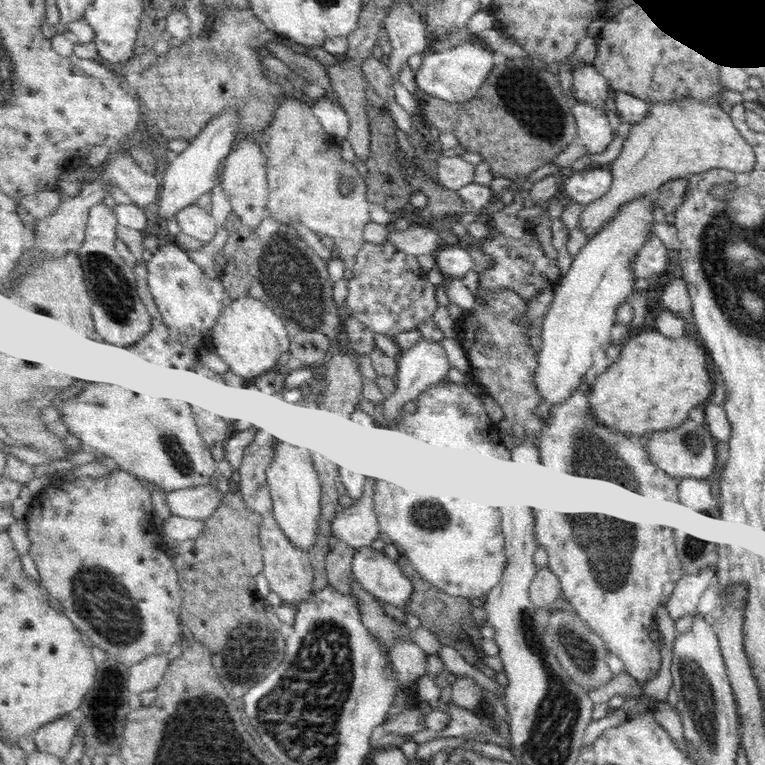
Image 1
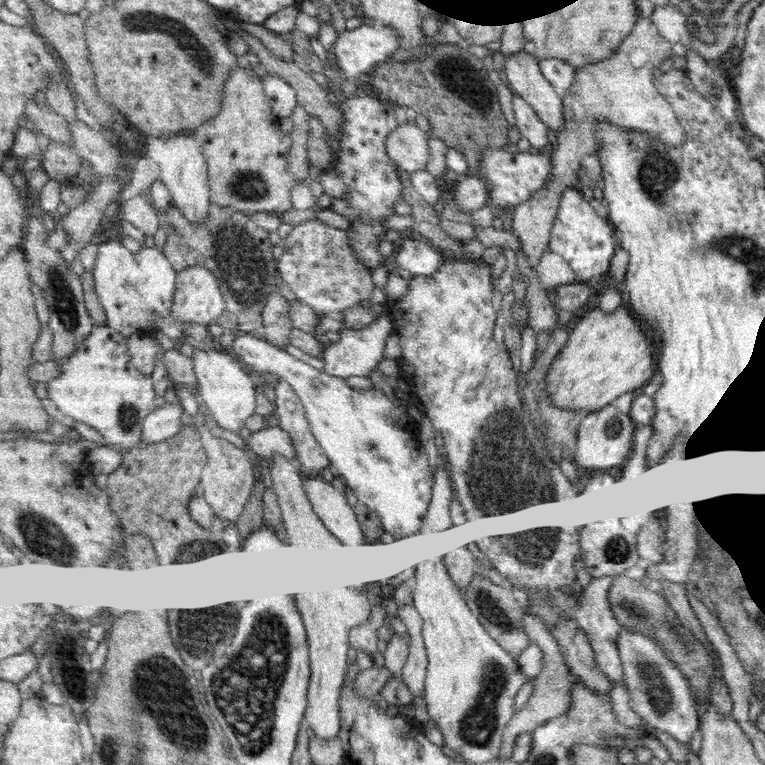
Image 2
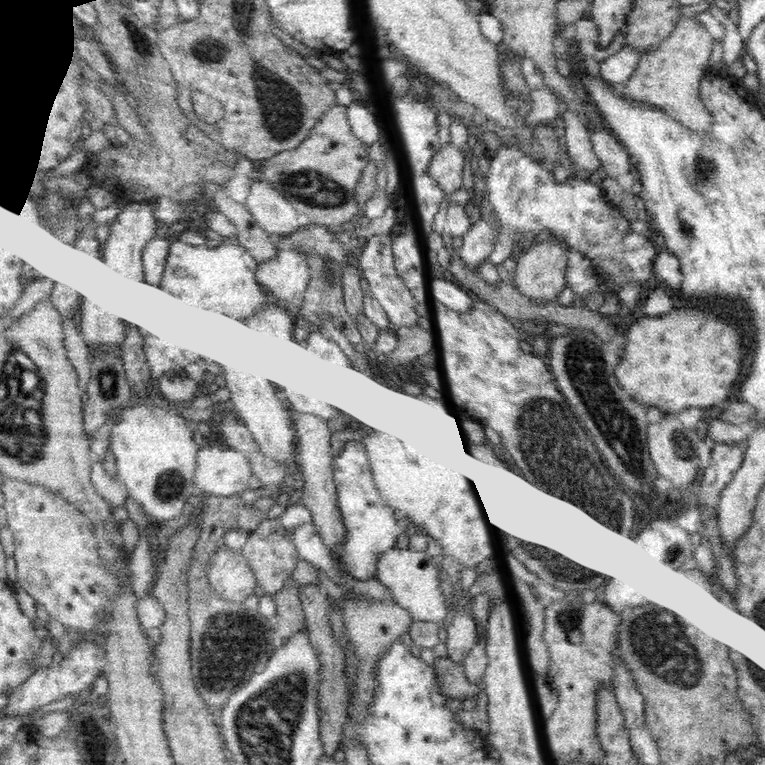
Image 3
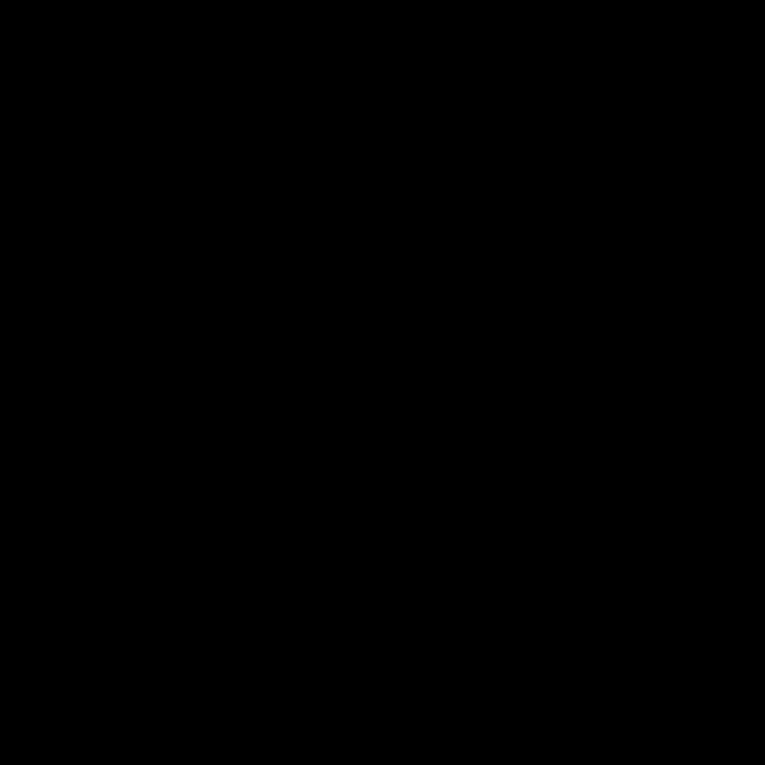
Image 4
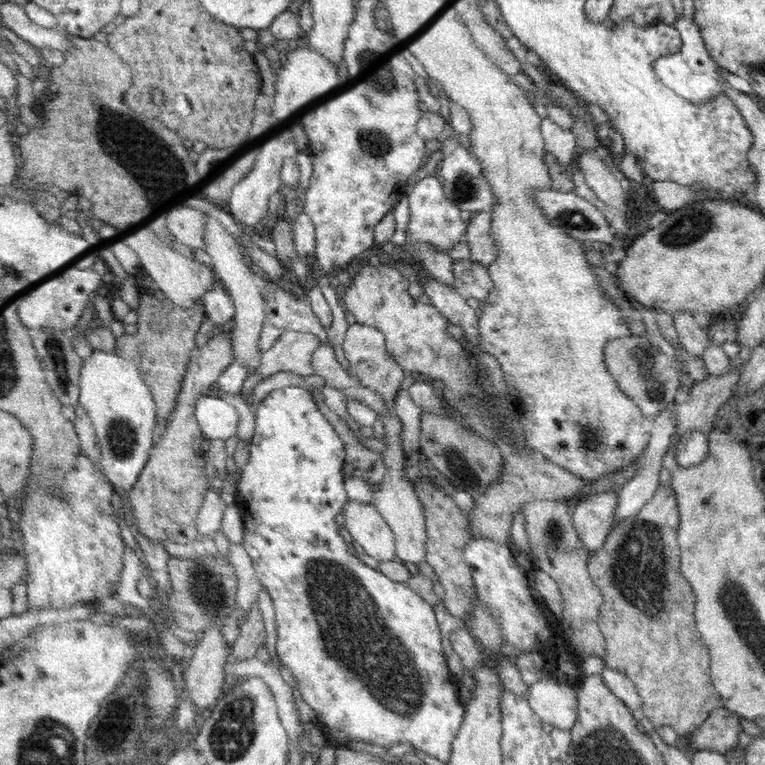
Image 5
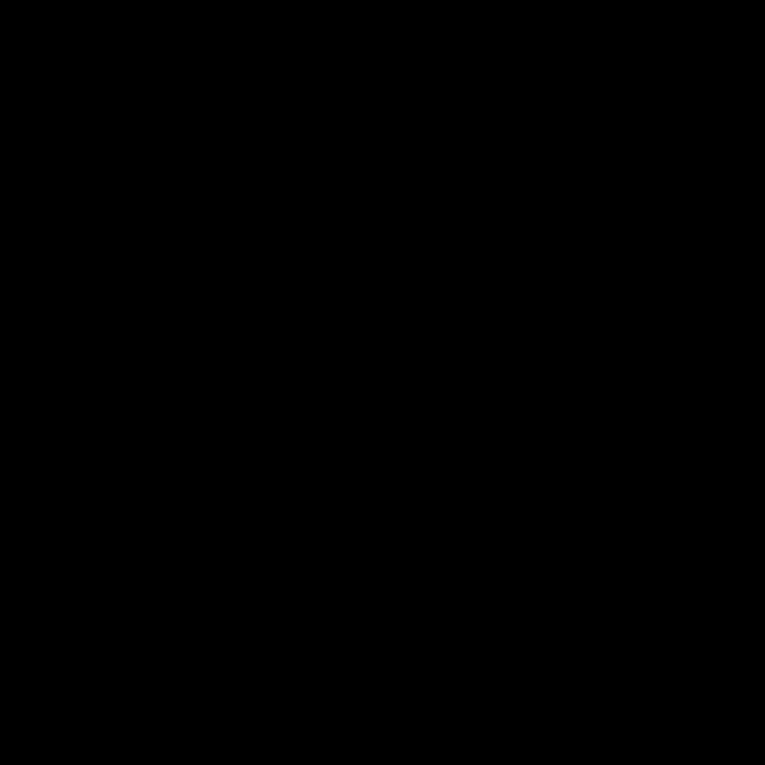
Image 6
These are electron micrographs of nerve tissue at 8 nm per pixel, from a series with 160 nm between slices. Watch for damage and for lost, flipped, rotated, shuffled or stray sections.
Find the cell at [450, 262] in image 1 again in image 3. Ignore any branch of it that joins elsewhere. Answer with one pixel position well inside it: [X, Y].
[452, 295]

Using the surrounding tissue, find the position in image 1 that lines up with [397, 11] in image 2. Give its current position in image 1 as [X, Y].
[457, 39]

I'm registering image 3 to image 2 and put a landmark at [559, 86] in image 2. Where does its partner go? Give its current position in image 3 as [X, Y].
[613, 94]

